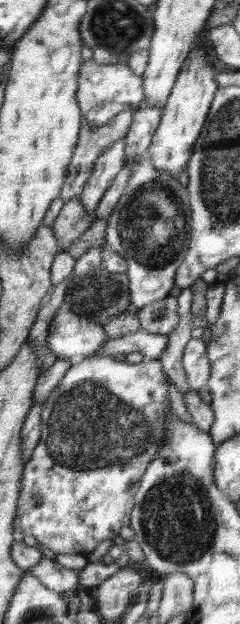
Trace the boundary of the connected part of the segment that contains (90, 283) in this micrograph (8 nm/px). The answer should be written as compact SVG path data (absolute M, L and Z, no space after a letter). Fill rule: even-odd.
M100 267L94 269L94 272L74 278L68 284L66 297L71 303L71 311L76 315L104 325L119 314L125 313L130 306L128 283L125 274L109 273L104 267Z

